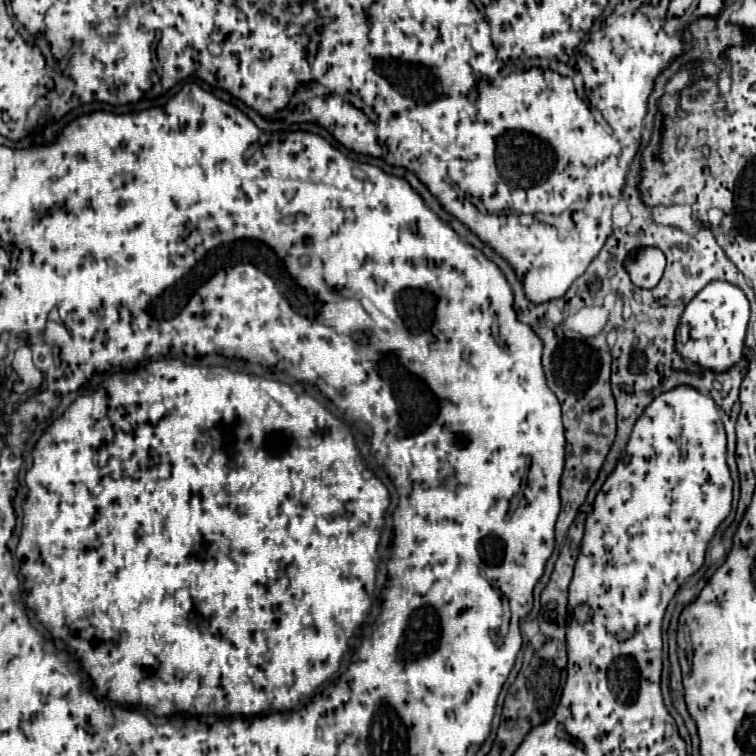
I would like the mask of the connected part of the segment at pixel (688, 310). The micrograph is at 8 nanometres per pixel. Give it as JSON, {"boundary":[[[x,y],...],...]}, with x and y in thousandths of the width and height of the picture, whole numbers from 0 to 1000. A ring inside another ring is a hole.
{"boundary":[[[962,372],[938,374],[906,403],[898,433],[893,438],[893,464],[901,472],[948,493],[967,488],[983,472],[991,414],[991,398],[978,380]]]}

